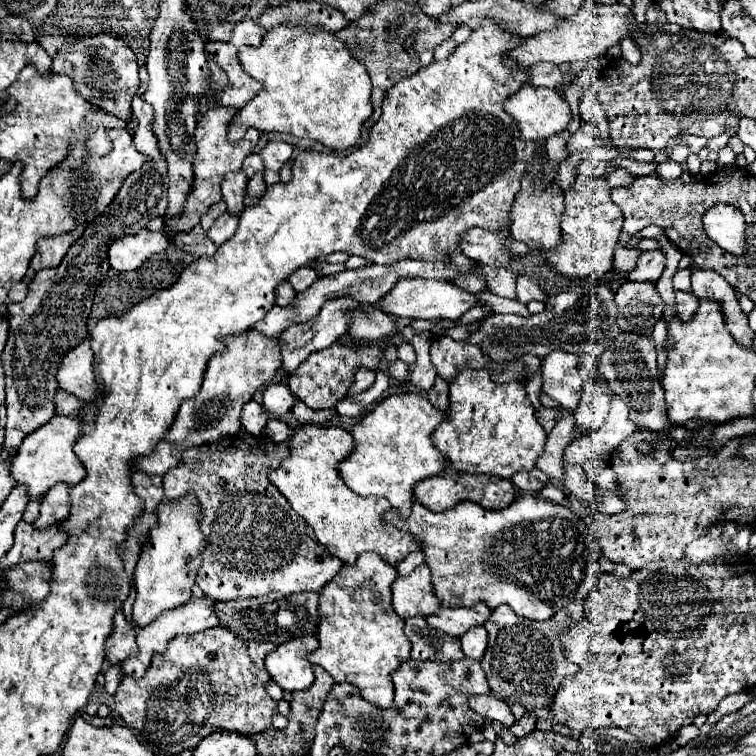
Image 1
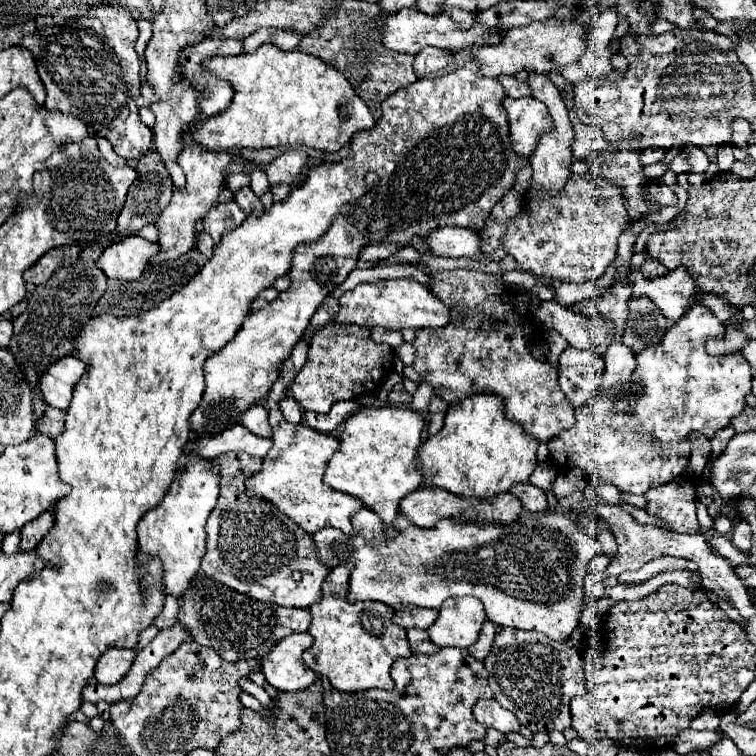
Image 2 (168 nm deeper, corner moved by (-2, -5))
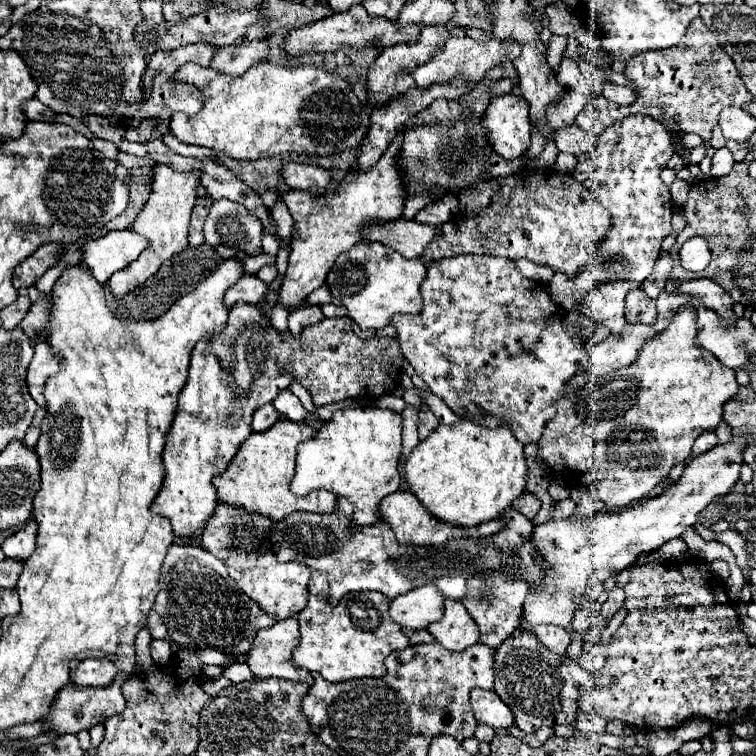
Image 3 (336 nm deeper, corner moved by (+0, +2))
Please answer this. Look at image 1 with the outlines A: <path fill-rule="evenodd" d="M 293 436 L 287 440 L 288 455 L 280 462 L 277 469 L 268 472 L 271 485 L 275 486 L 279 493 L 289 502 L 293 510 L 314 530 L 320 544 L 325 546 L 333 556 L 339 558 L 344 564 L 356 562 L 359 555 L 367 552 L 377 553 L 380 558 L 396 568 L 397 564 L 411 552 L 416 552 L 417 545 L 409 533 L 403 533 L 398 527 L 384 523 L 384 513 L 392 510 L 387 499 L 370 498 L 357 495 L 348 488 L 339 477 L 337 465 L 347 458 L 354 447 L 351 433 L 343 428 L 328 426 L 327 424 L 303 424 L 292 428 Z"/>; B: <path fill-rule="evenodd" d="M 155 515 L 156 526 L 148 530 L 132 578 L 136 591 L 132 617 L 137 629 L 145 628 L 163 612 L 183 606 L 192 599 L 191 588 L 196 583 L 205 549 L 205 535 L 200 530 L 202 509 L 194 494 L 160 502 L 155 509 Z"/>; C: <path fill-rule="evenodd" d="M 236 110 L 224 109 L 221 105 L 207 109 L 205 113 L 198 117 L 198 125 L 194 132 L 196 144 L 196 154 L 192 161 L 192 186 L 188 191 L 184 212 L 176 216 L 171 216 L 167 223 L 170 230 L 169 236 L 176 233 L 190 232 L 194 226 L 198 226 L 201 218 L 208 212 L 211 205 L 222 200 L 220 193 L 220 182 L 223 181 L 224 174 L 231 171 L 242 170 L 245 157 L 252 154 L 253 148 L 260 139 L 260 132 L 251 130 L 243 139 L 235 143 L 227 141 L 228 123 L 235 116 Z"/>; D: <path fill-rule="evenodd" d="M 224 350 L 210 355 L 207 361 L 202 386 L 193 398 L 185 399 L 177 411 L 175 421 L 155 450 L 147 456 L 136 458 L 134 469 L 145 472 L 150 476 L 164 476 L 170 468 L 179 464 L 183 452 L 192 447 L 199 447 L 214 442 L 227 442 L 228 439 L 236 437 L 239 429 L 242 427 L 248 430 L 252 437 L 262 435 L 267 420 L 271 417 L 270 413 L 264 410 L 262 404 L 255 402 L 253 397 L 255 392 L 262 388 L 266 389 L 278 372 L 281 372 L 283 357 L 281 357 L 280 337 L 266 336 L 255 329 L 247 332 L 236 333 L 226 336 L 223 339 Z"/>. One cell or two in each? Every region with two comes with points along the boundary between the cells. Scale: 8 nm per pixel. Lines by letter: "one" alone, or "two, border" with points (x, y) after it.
A: one
B: one
C: one
D: two, border (253, 400), (251, 399), (241, 408), (240, 424), (242, 426)

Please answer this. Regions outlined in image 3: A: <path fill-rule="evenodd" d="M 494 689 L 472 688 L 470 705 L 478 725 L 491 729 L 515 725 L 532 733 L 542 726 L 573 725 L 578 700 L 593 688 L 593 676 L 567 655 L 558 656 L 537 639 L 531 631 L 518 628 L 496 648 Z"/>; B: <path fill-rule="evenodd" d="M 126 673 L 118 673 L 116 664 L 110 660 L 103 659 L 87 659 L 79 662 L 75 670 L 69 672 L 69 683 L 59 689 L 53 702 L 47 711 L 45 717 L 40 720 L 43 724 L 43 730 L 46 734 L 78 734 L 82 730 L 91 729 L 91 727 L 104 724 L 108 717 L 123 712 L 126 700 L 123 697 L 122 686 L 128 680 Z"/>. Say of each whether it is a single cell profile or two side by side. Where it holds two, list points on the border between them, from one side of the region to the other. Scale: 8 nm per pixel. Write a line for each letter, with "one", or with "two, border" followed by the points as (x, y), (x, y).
A: two, border (494, 689), (498, 697), (509, 708), (514, 724)
B: two, border (117, 672), (111, 682), (104, 687), (83, 687), (74, 685), (71, 682), (69, 683)

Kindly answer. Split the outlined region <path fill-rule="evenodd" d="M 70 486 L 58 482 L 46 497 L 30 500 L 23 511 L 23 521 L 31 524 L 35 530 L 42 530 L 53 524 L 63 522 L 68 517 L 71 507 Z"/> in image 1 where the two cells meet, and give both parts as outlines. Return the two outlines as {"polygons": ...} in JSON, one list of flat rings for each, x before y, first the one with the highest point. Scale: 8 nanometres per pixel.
{"polygons":[[[58,482,54,489,49,490,46,497,42,498,39,516,33,520,31,527,42,530,42,528,63,522,68,517,71,507,69,491,70,486,62,482]],[[42,499,28,501,22,516,24,522,26,521,29,524,33,523,33,520,39,516,39,510,41,510,40,505,42,501]]]}

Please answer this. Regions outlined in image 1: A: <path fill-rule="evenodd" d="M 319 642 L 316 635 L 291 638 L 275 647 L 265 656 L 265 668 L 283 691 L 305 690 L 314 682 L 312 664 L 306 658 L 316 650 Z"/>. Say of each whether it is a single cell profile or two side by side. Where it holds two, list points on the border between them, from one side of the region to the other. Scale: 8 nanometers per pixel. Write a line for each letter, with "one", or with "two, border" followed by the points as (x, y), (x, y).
A: one

